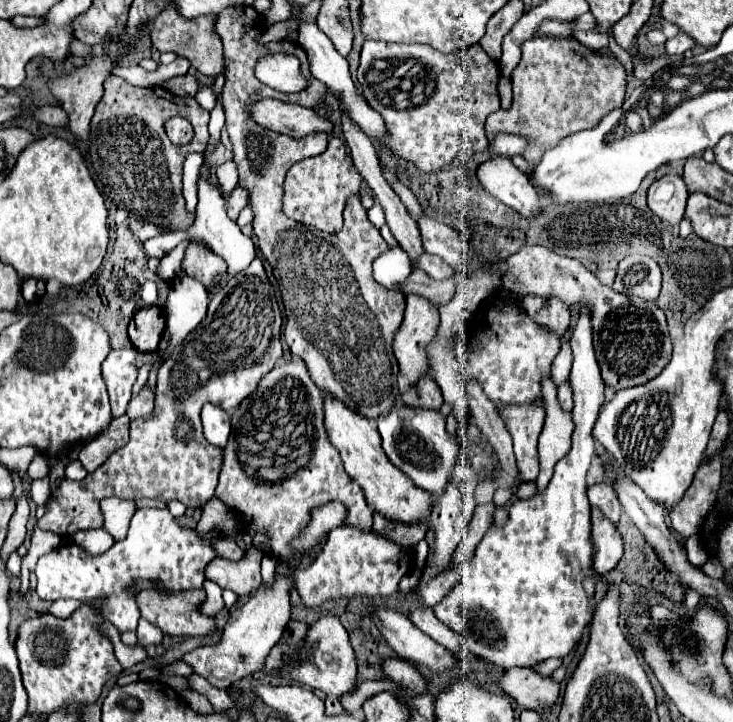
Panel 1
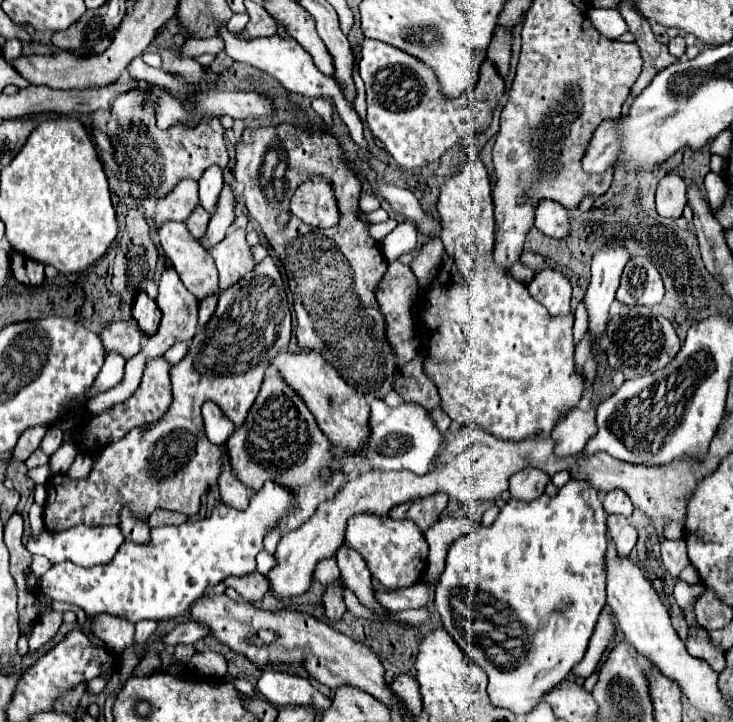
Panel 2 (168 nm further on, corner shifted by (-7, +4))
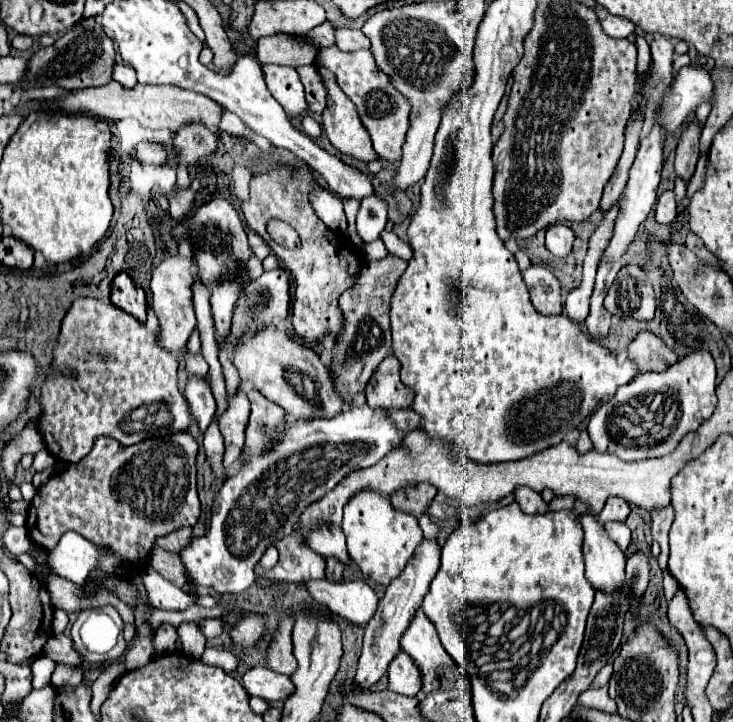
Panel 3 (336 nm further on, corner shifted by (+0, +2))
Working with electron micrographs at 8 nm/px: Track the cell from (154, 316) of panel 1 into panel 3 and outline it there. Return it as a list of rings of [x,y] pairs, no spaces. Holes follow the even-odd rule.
[[[119,273],[113,279],[113,291],[111,301],[115,307],[125,309],[129,315],[137,317],[137,321],[145,323],[147,319],[147,301],[145,291],[133,283],[131,277],[125,277],[125,273]]]

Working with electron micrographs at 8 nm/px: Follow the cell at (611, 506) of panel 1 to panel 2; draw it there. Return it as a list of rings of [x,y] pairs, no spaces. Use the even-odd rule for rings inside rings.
[[[614,489],[610,493],[604,495],[604,509],[606,513],[614,513],[614,515],[624,515],[624,517],[630,517],[632,511],[634,511],[634,505],[630,501],[630,497],[620,491],[620,489]]]

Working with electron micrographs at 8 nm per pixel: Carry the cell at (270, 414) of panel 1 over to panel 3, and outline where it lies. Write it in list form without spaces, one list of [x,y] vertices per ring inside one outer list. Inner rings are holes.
[[[251,389],[247,393],[251,401],[251,417],[245,429],[245,449],[241,449],[241,463],[249,461],[257,453],[269,453],[281,443],[281,433],[285,431],[287,411],[277,407],[265,395]]]

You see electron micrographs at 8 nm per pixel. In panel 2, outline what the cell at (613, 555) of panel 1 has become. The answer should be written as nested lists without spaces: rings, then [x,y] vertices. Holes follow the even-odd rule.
[[[610,515],[606,525],[608,525],[608,535],[616,543],[618,553],[630,555],[630,551],[636,545],[636,529],[630,525],[630,521],[622,515]]]

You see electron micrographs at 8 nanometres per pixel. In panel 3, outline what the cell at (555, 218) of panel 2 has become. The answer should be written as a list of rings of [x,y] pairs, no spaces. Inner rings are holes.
[[[549,225],[545,229],[545,245],[555,257],[565,257],[573,247],[573,231],[567,225]]]

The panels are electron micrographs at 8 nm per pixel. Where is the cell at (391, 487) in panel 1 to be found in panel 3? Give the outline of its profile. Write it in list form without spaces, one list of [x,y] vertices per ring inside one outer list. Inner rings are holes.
[[[263,327],[251,337],[245,335],[231,359],[243,381],[251,381],[267,399],[293,415],[295,421],[309,421],[309,417],[335,417],[343,411],[345,401],[335,393],[331,369],[319,361],[319,355],[313,349],[295,343],[285,331]]]

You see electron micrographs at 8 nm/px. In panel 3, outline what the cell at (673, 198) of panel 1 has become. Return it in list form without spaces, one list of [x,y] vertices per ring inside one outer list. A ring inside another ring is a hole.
[[[663,191],[657,199],[657,205],[655,205],[655,219],[659,223],[673,223],[675,217],[677,217],[675,193],[673,191]]]

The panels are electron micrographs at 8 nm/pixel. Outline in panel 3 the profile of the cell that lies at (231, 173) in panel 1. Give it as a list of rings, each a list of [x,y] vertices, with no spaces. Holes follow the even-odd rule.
[[[173,255],[167,257],[165,261],[161,261],[155,271],[153,271],[153,279],[151,279],[151,291],[153,291],[153,311],[159,319],[159,335],[157,341],[163,349],[167,351],[179,351],[185,347],[191,331],[195,329],[197,321],[195,321],[195,311],[193,311],[193,303],[191,303],[191,283],[193,283],[193,272],[196,272],[196,264],[193,261],[193,255]],[[179,257],[185,257],[179,259]]]

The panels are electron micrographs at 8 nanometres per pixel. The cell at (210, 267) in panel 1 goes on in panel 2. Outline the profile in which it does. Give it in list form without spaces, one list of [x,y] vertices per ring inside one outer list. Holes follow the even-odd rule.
[[[198,205],[198,207],[192,211],[192,215],[186,219],[186,227],[188,227],[188,231],[190,231],[194,237],[196,237],[196,235],[204,235],[204,233],[206,233],[208,219],[210,219],[210,213],[208,213],[202,205]]]

